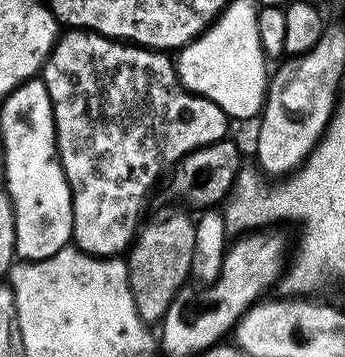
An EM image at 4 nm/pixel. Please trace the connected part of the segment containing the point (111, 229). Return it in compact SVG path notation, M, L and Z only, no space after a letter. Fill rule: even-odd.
M66 29L55 41L40 78L54 106L58 156L72 193L72 243L98 259L121 256L133 244L146 198L165 167L173 168L190 151L228 135L224 109L203 95L187 91L178 82L175 60L164 51L135 47L133 43L97 35L95 31Z

